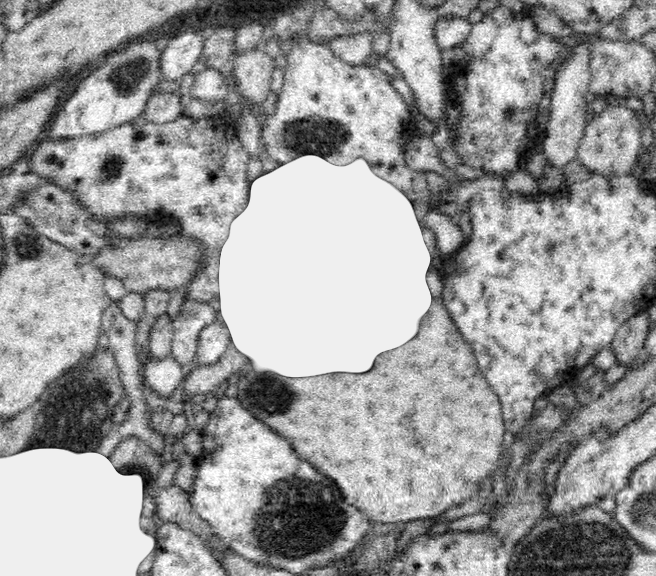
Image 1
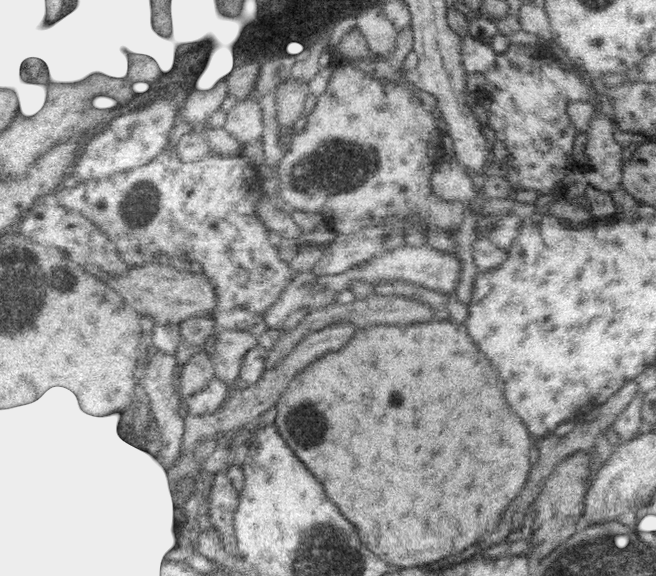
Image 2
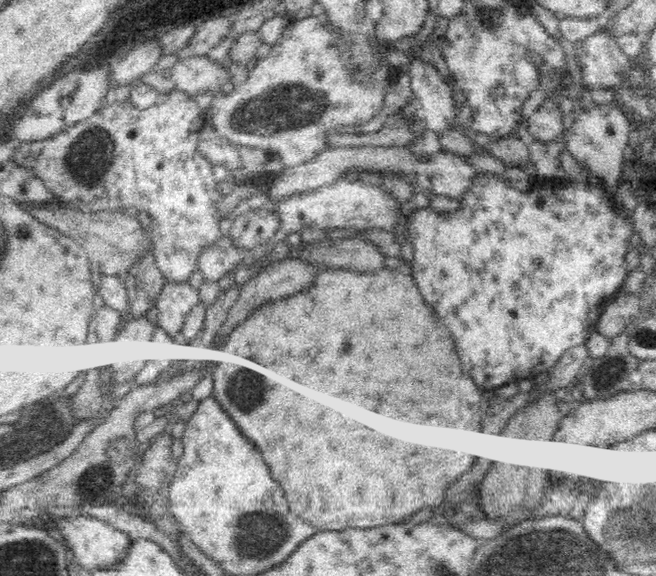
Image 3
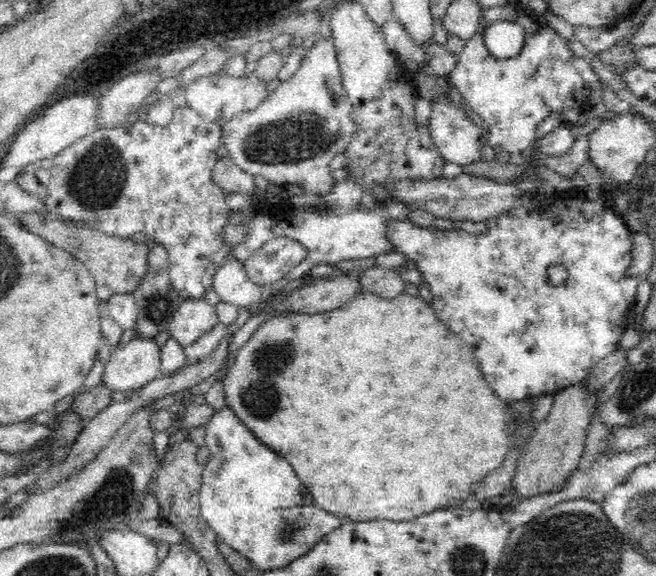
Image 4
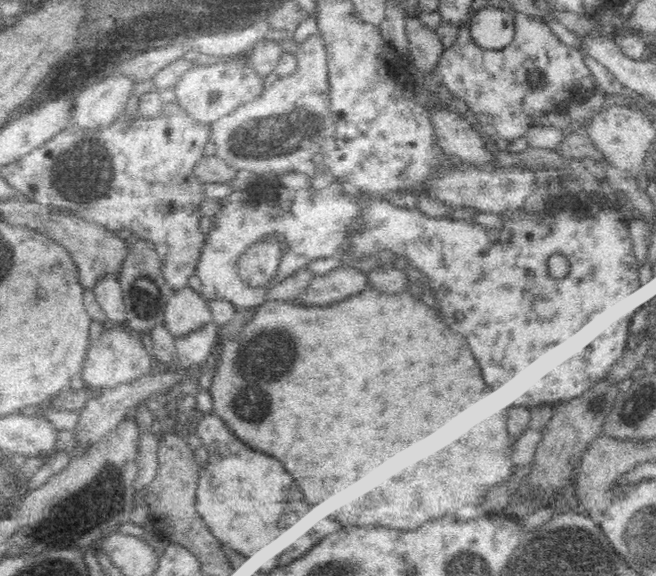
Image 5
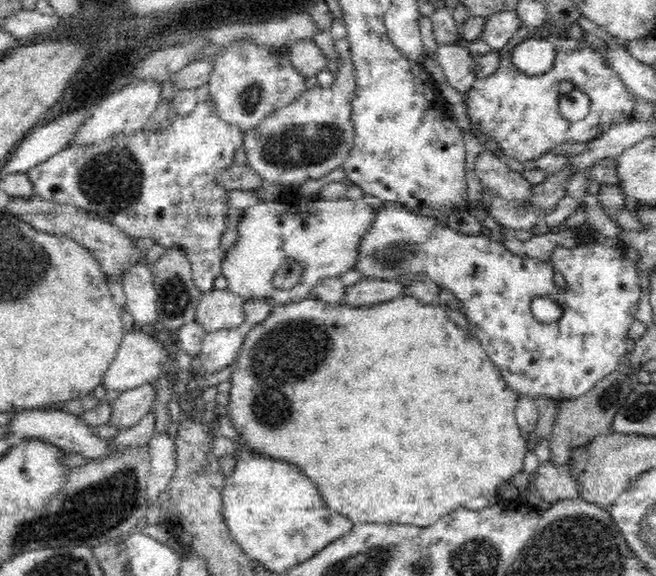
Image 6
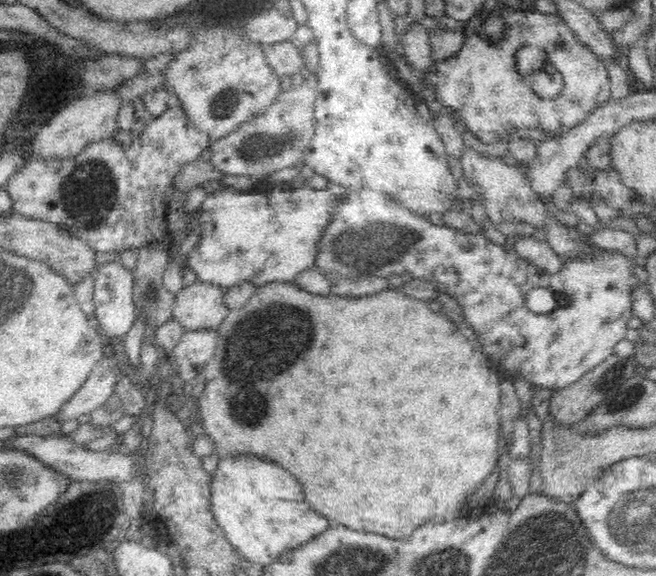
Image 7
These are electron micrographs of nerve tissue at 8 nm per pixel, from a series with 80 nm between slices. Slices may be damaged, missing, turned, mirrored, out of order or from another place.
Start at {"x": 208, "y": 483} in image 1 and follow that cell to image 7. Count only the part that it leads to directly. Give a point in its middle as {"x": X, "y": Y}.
{"x": 250, "y": 495}

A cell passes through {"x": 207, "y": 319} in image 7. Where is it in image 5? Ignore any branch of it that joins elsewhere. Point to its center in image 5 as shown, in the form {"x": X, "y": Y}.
{"x": 187, "y": 309}

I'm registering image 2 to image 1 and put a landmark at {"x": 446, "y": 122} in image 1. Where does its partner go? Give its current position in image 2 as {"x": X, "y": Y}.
{"x": 480, "y": 149}

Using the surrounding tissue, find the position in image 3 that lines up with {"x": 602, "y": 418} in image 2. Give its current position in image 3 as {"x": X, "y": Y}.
{"x": 549, "y": 382}

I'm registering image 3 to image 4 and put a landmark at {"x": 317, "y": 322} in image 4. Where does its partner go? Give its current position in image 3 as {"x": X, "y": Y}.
{"x": 298, "y": 301}

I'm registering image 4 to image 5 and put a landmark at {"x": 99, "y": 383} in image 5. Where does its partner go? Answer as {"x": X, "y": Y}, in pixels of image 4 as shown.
{"x": 108, "y": 391}

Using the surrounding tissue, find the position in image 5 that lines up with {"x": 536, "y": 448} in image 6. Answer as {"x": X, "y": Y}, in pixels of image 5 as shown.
{"x": 523, "y": 456}

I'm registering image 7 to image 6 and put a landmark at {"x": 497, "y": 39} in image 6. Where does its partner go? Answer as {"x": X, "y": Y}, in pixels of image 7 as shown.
{"x": 456, "y": 13}

